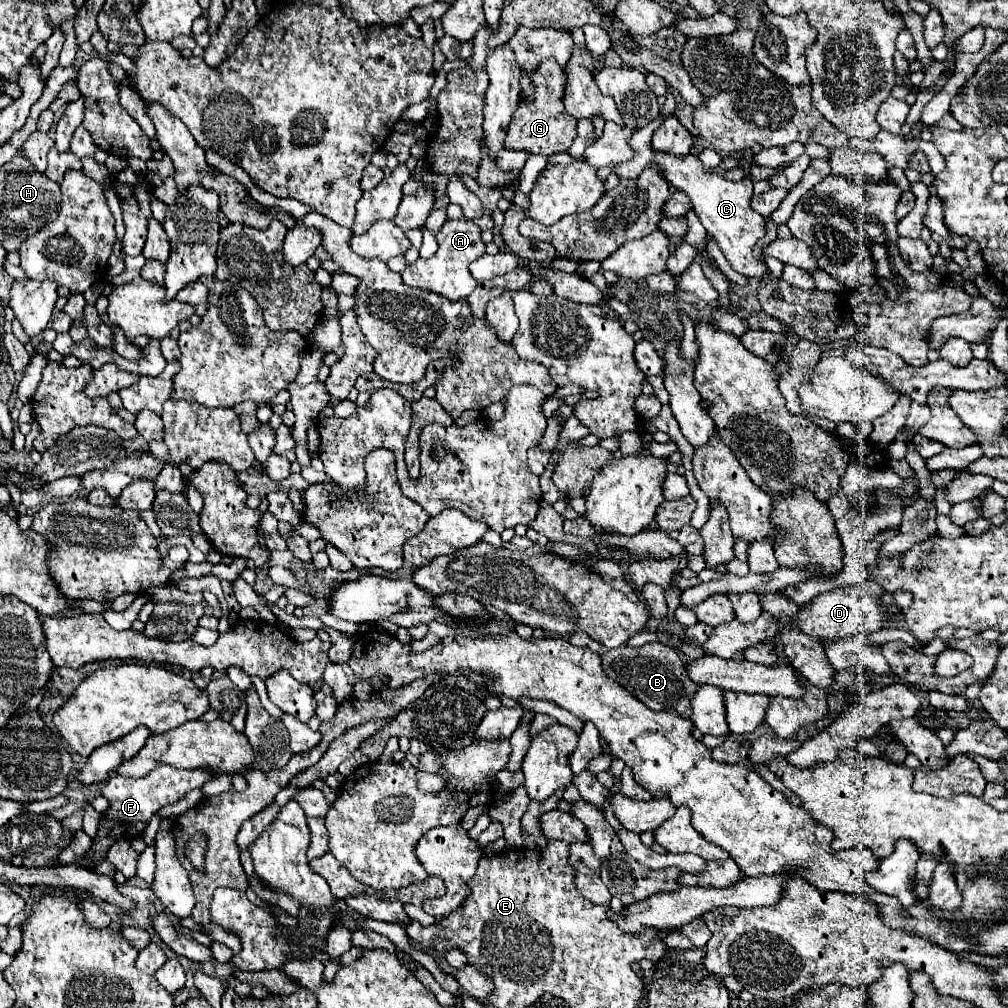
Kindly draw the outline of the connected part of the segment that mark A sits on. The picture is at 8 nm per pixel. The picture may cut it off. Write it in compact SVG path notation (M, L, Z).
M461 217L461 219L445 221L445 225L435 237L439 243L437 253L429 259L417 259L415 263L407 265L405 271L401 271L405 285L419 285L421 289L429 289L453 301L469 297L477 287L477 281L469 273L469 265L485 253L485 243L481 241L481 229L475 225L475 221Z

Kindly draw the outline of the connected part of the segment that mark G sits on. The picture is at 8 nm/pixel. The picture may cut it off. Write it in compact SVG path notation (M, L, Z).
M545 59L531 75L535 93L529 101L521 101L509 127L505 129L505 149L519 149L535 155L567 153L573 139L577 137L577 119L569 115L563 107L563 91L567 87L567 77L557 63L557 59Z

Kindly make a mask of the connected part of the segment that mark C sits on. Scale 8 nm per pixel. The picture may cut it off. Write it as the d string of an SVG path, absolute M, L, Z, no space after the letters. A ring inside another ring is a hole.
M655 151L653 157L653 165L661 171L663 179L675 187L677 191L685 193L691 199L693 211L699 215L701 223L705 225L707 233L711 237L717 239L723 255L727 257L727 261L731 263L731 267L745 275L745 277L755 277L759 281L763 281L765 275L769 275L769 269L765 267L765 263L761 263L759 259L753 257L751 247L765 237L765 219L751 209L749 199L753 195L753 180L769 179L773 175L781 173L790 163L783 163L776 168L752 165L750 175L743 181L729 181L717 173L709 173L701 161L695 155L685 155L685 157L677 157L677 155L669 155L669 153L659 153Z

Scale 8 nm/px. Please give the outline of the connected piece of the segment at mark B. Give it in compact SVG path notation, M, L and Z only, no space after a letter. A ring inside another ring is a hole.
M575 633L569 639L577 647L591 649L597 653L603 661L603 671L607 677L629 689L639 701L643 701L647 707L655 711L663 709L675 709L679 715L689 717L689 693L697 689L697 683L689 681L685 673L685 661L679 657L679 653L663 643L647 643L641 647L621 647L621 649L605 649L603 645L597 645L591 637L585 633Z

